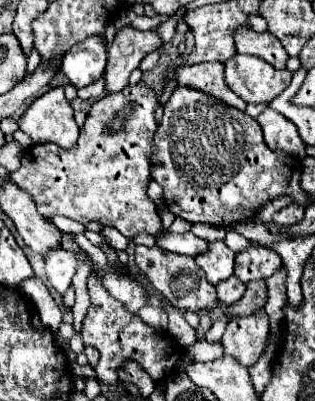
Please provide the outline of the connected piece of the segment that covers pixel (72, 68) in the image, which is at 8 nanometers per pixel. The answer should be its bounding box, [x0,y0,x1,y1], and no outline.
[61,39,107,89]

